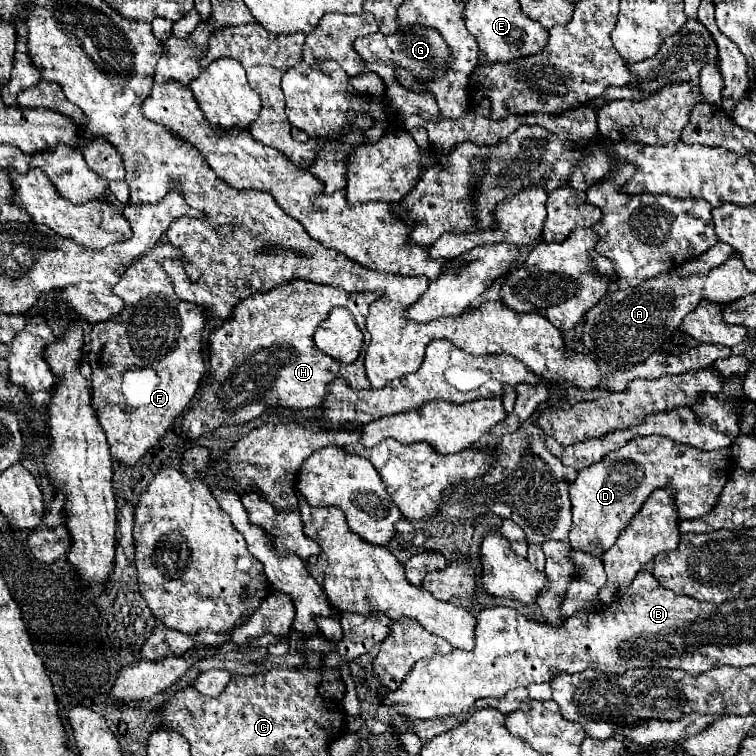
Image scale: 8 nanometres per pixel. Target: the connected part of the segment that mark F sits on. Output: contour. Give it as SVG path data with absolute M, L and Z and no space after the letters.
M158 245L148 255L128 267L120 283L114 285L114 293L124 299L126 307L120 315L94 325L88 363L92 367L92 405L97 411L98 423L108 437L112 459L124 467L132 467L148 449L156 447L166 431L174 425L174 419L192 401L202 375L206 373L202 357L202 339L206 329L206 307L182 301L172 287L166 271L160 267L160 259L176 259L180 251L172 245Z

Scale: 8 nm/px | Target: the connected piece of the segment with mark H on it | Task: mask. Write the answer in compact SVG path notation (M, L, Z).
M304 279L288 281L268 293L256 293L252 297L242 299L236 305L234 321L226 321L218 331L210 335L210 375L208 383L202 389L200 399L188 409L182 419L182 433L190 439L198 439L208 431L218 429L220 425L240 425L250 423L260 417L268 405L280 405L284 409L314 409L324 403L328 395L328 385L334 379L344 379L352 389L370 389L364 359L356 359L356 363L338 363L332 357L316 351L314 345L314 331L320 321L328 315L332 307L360 307L360 317L368 315L370 303L380 299L378 291L364 291L364 293L346 293L342 289L320 285Z

